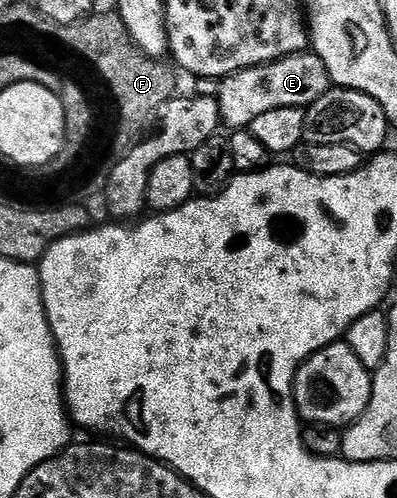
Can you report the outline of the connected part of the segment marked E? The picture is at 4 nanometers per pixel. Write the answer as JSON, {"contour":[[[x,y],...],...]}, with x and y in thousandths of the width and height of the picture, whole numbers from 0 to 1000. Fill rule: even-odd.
{"contour":[[[788,100],[748,104],[683,129],[657,129],[589,145],[567,155],[547,177],[544,199],[559,231],[559,249],[579,261],[627,259],[630,249],[645,245],[645,237],[655,237],[655,229],[668,229],[675,221],[708,221],[715,213],[768,221],[806,197],[816,197],[816,189],[836,183],[826,141]]]}

